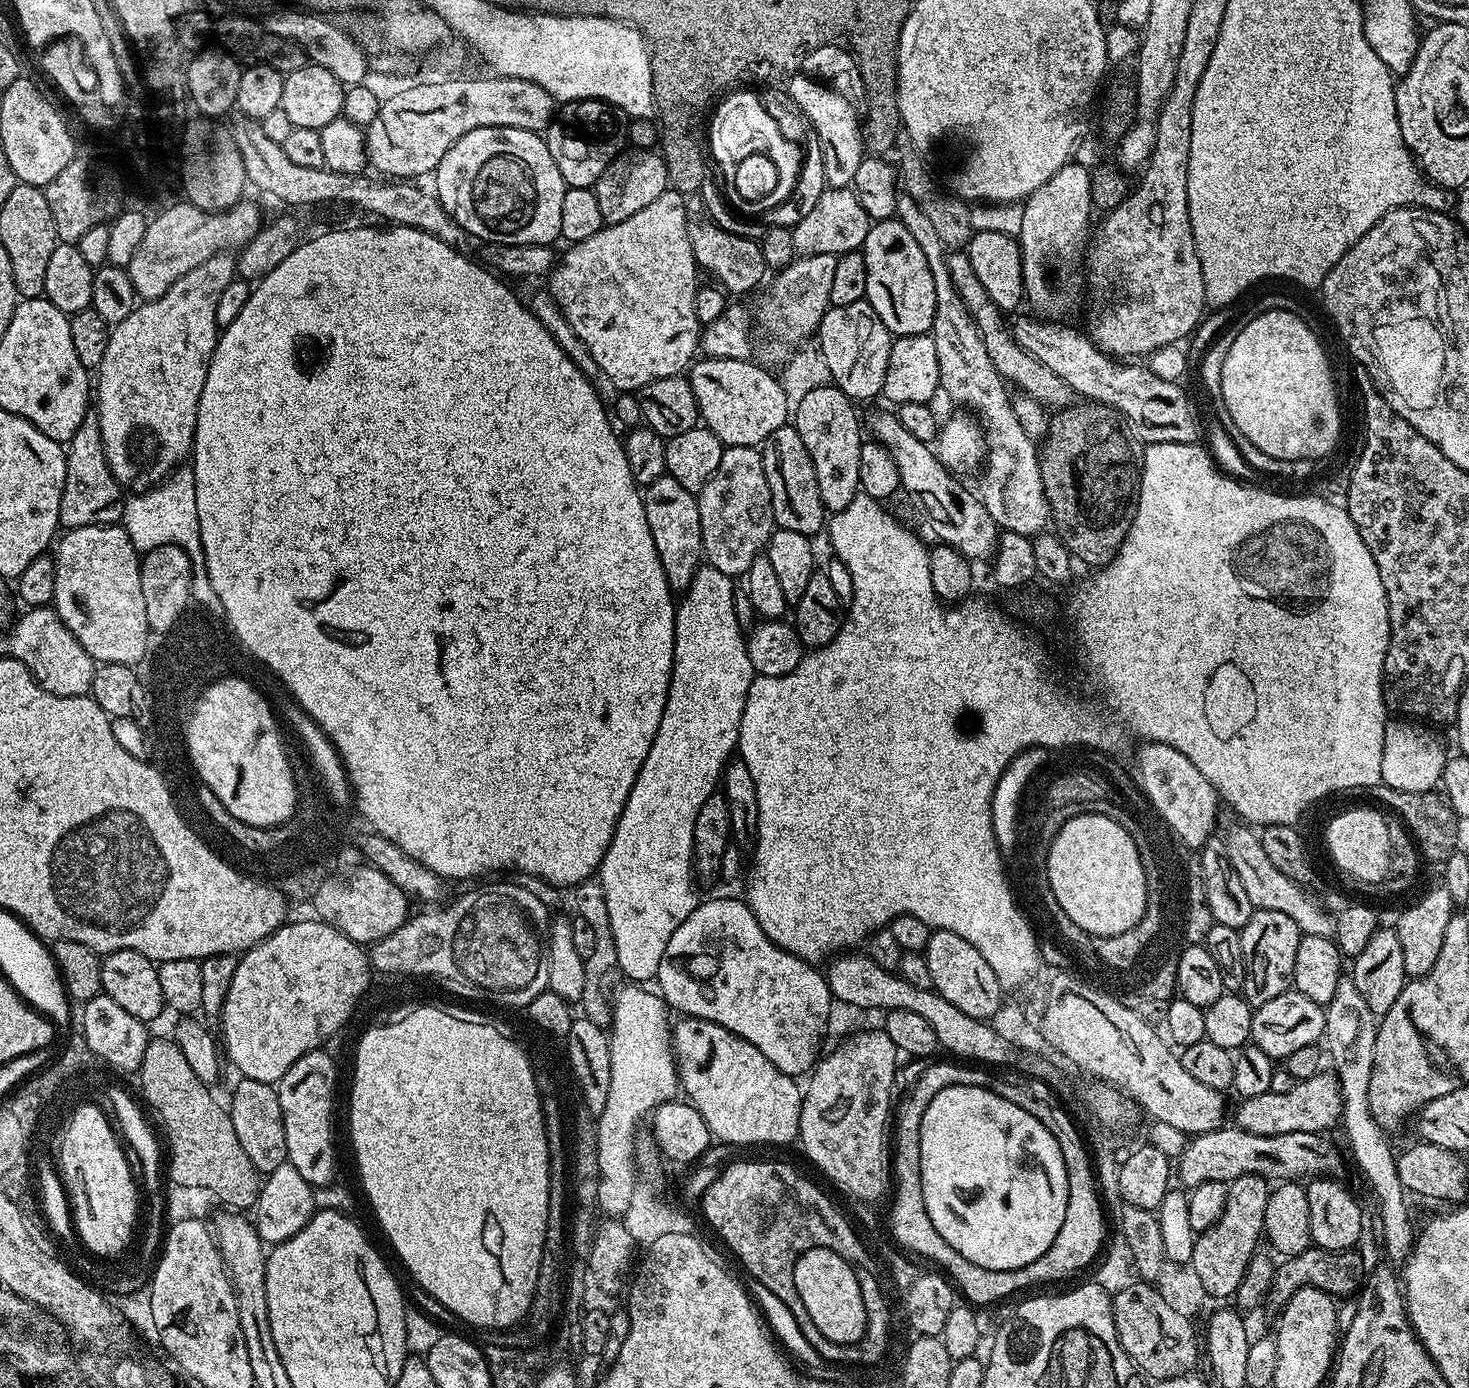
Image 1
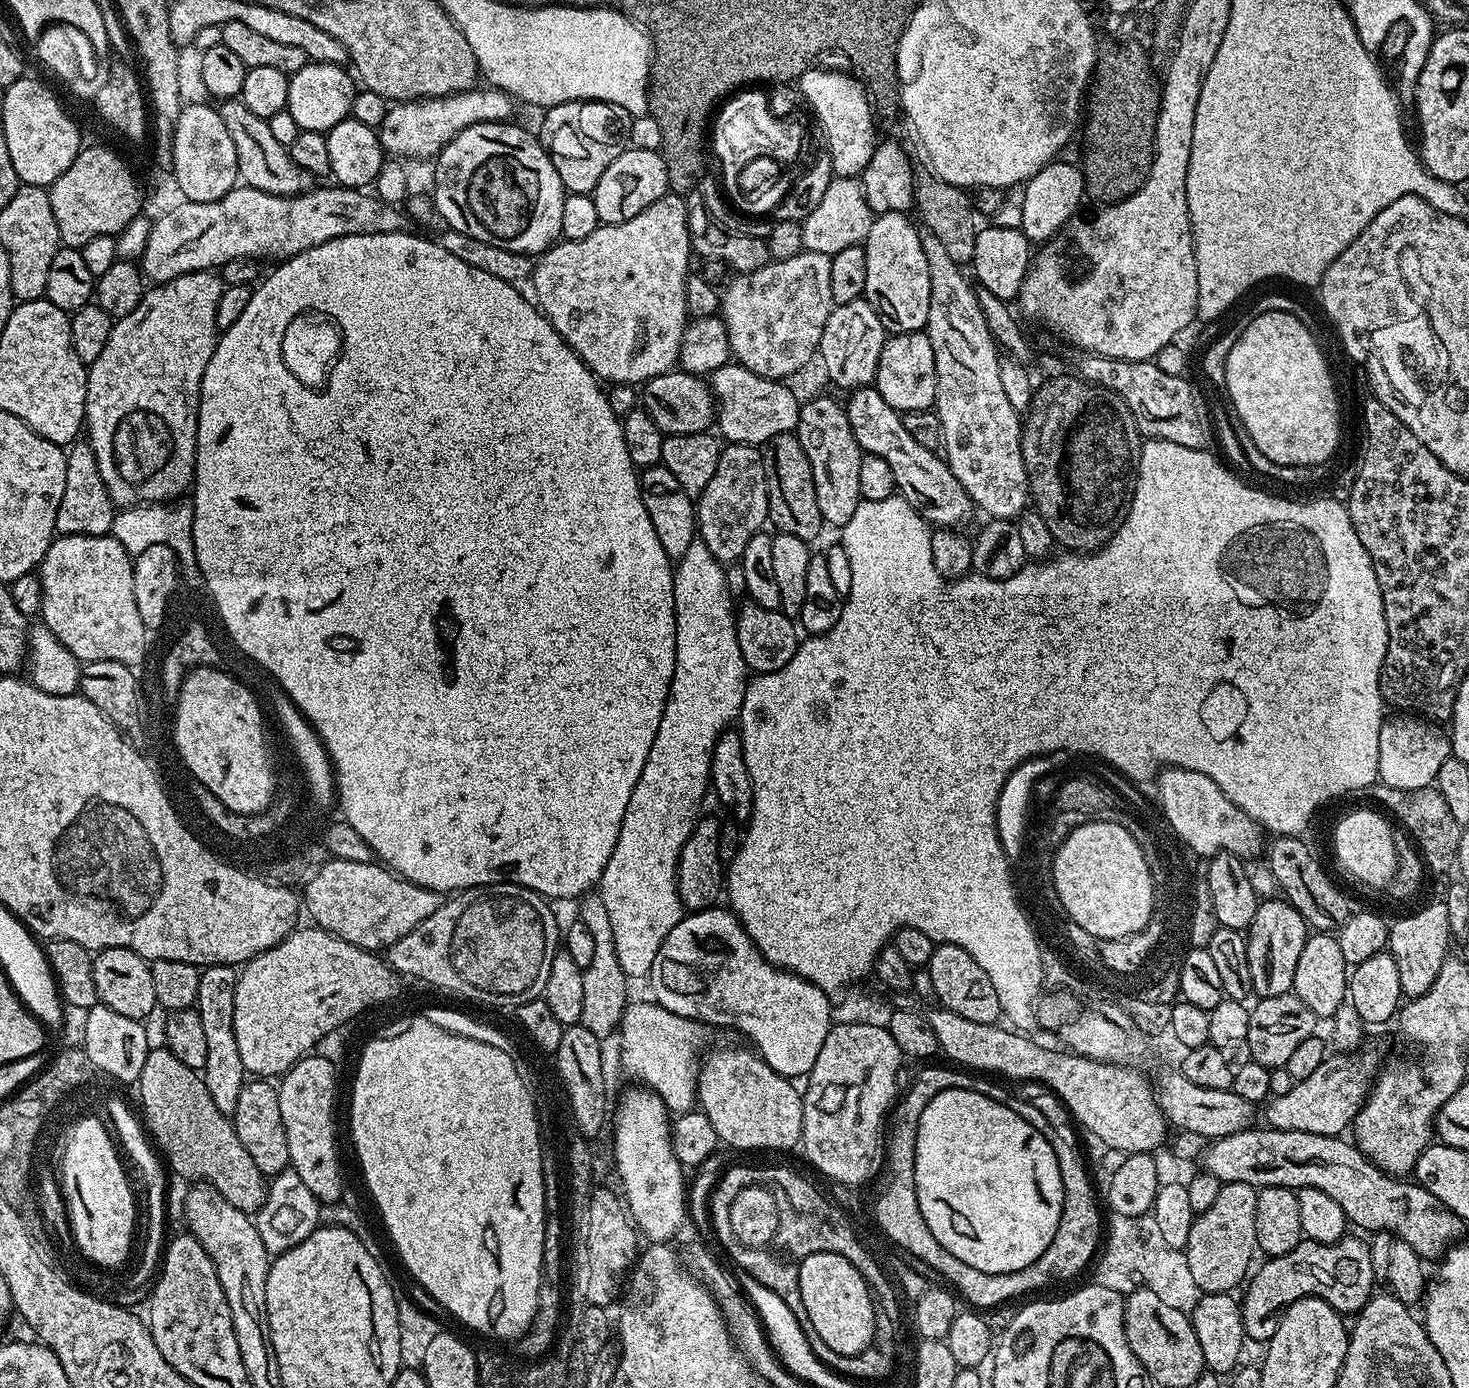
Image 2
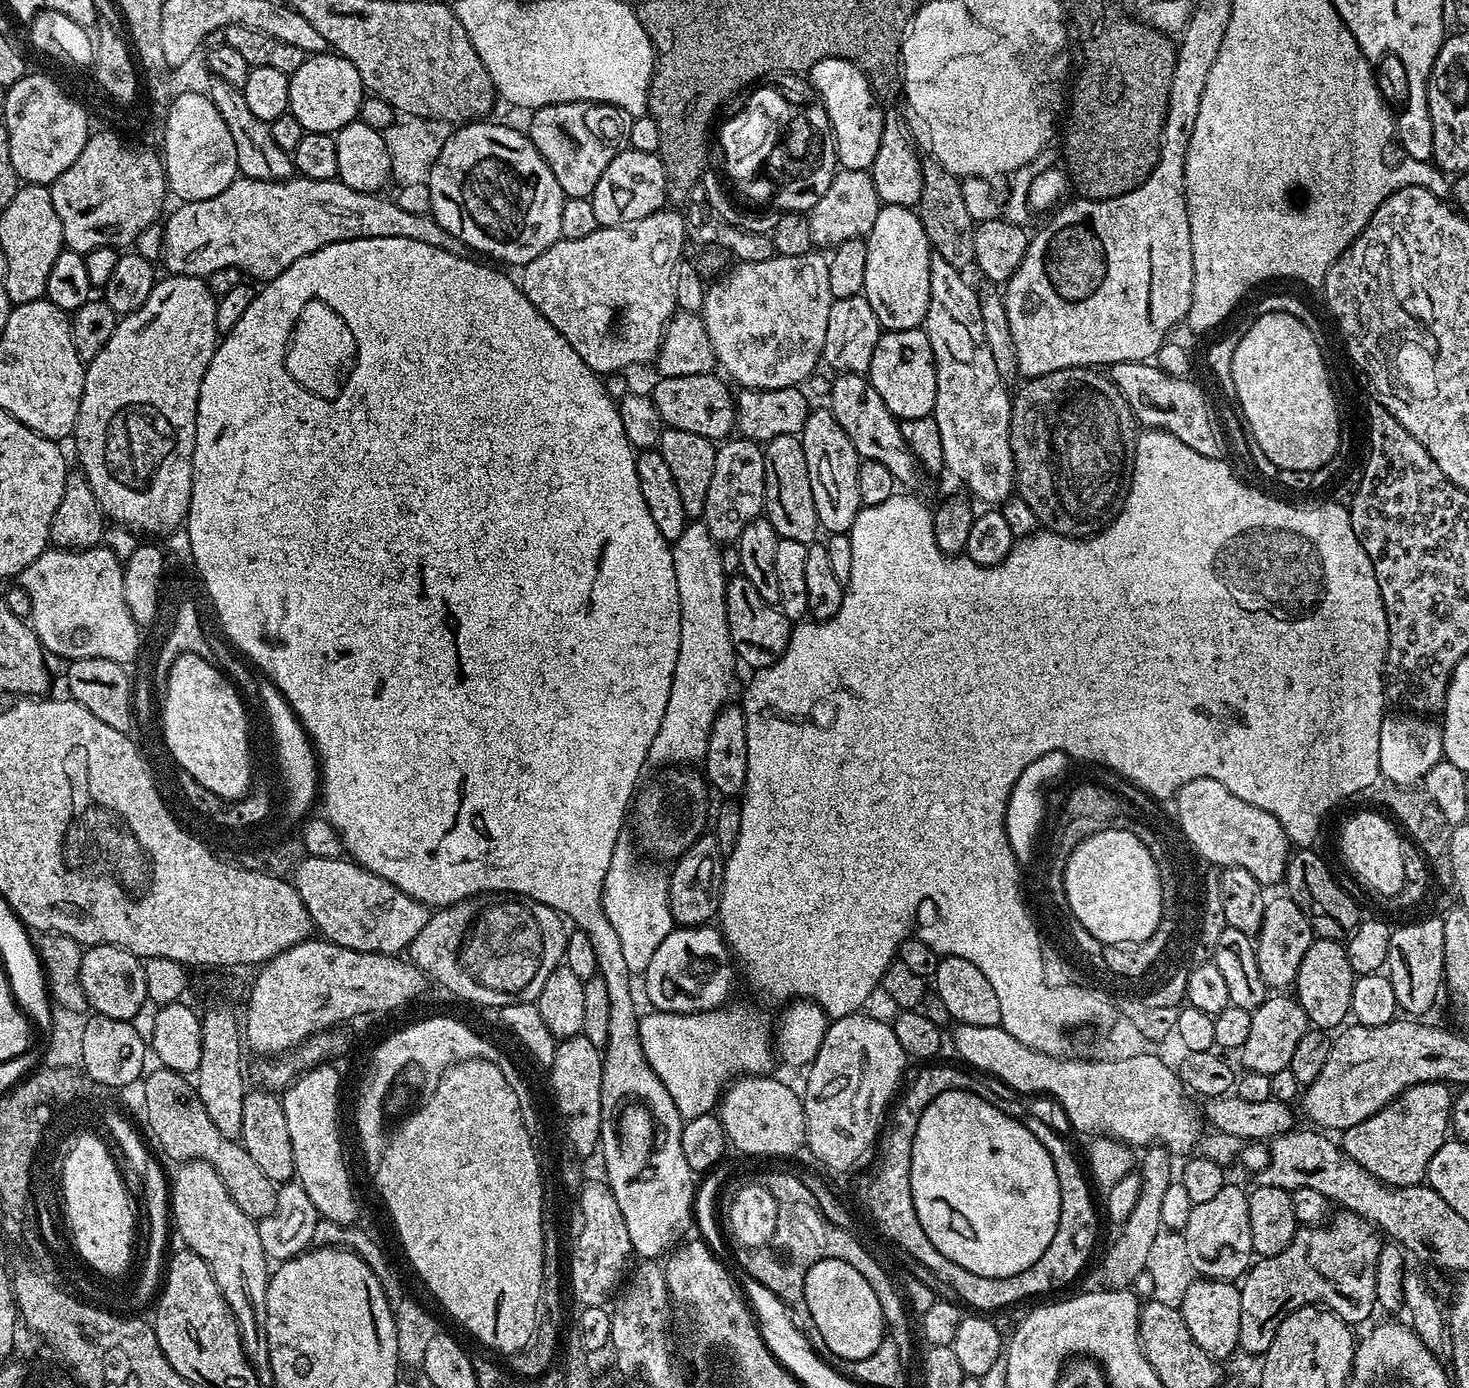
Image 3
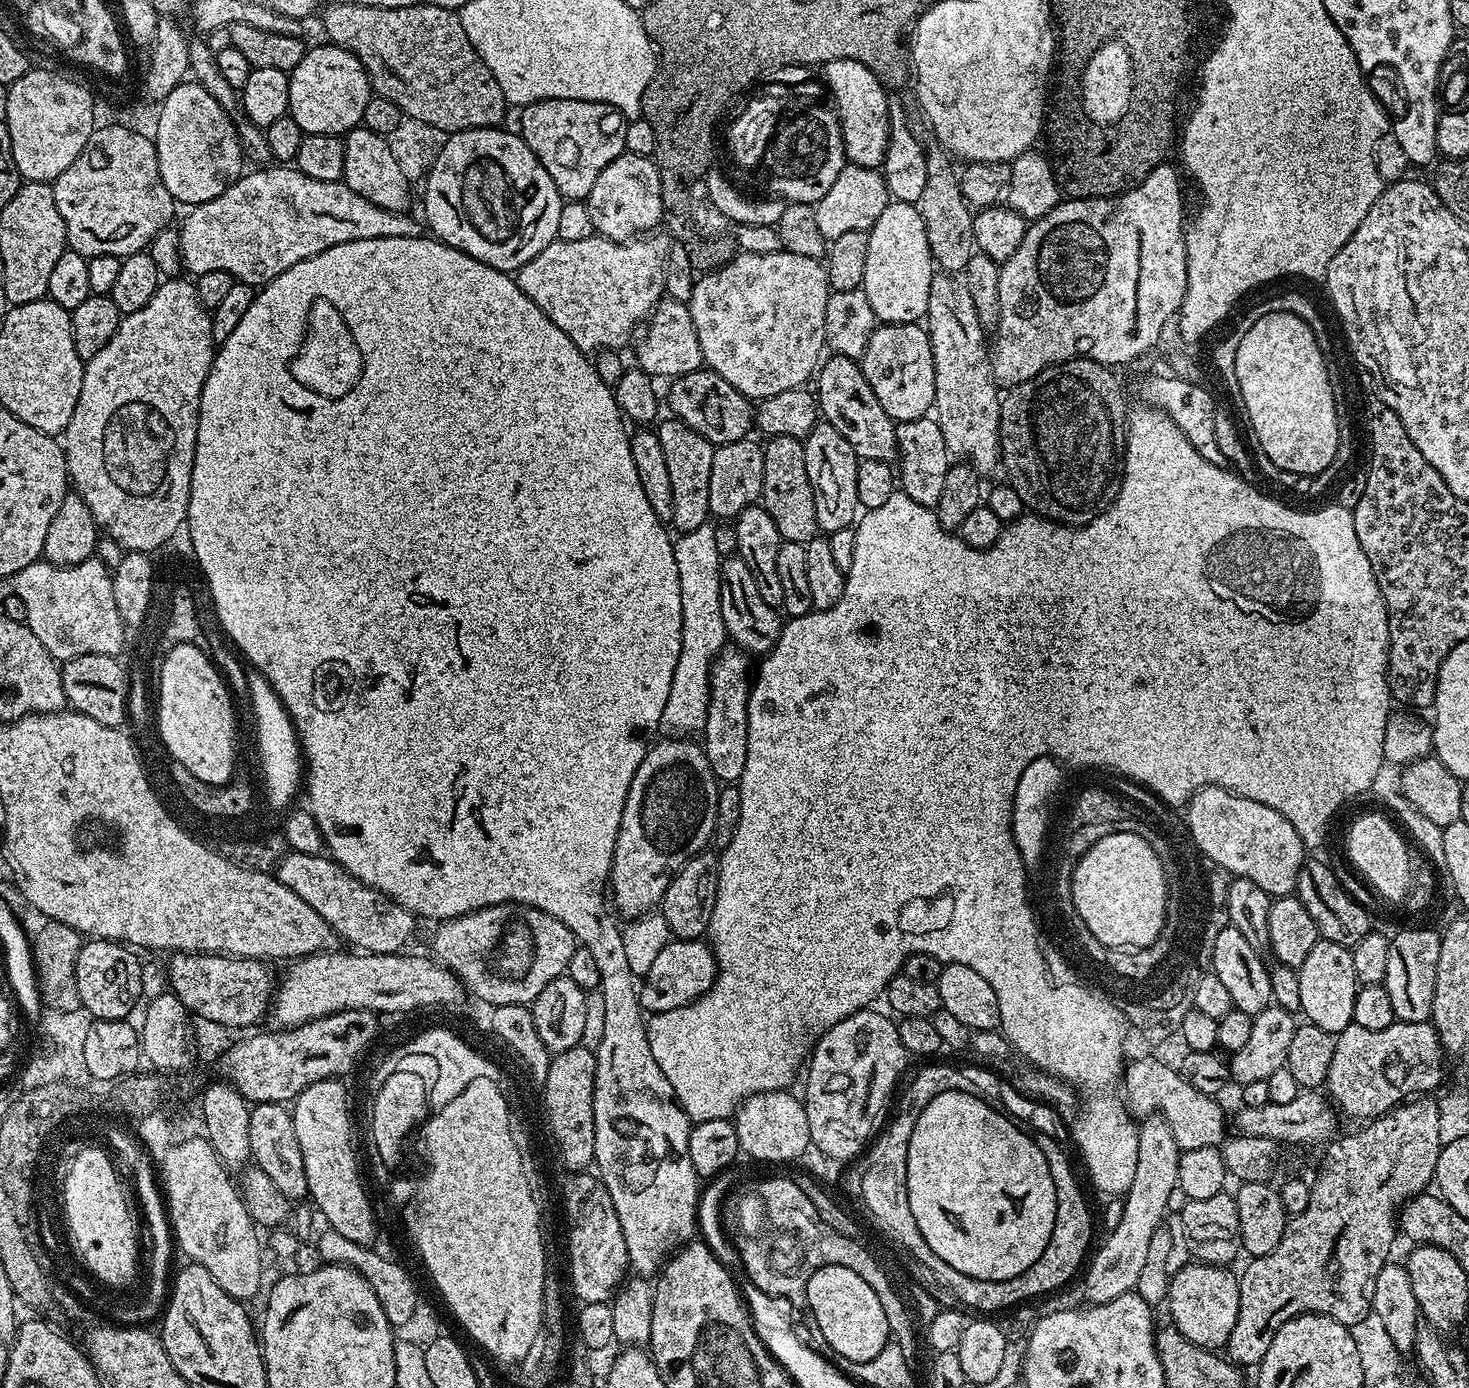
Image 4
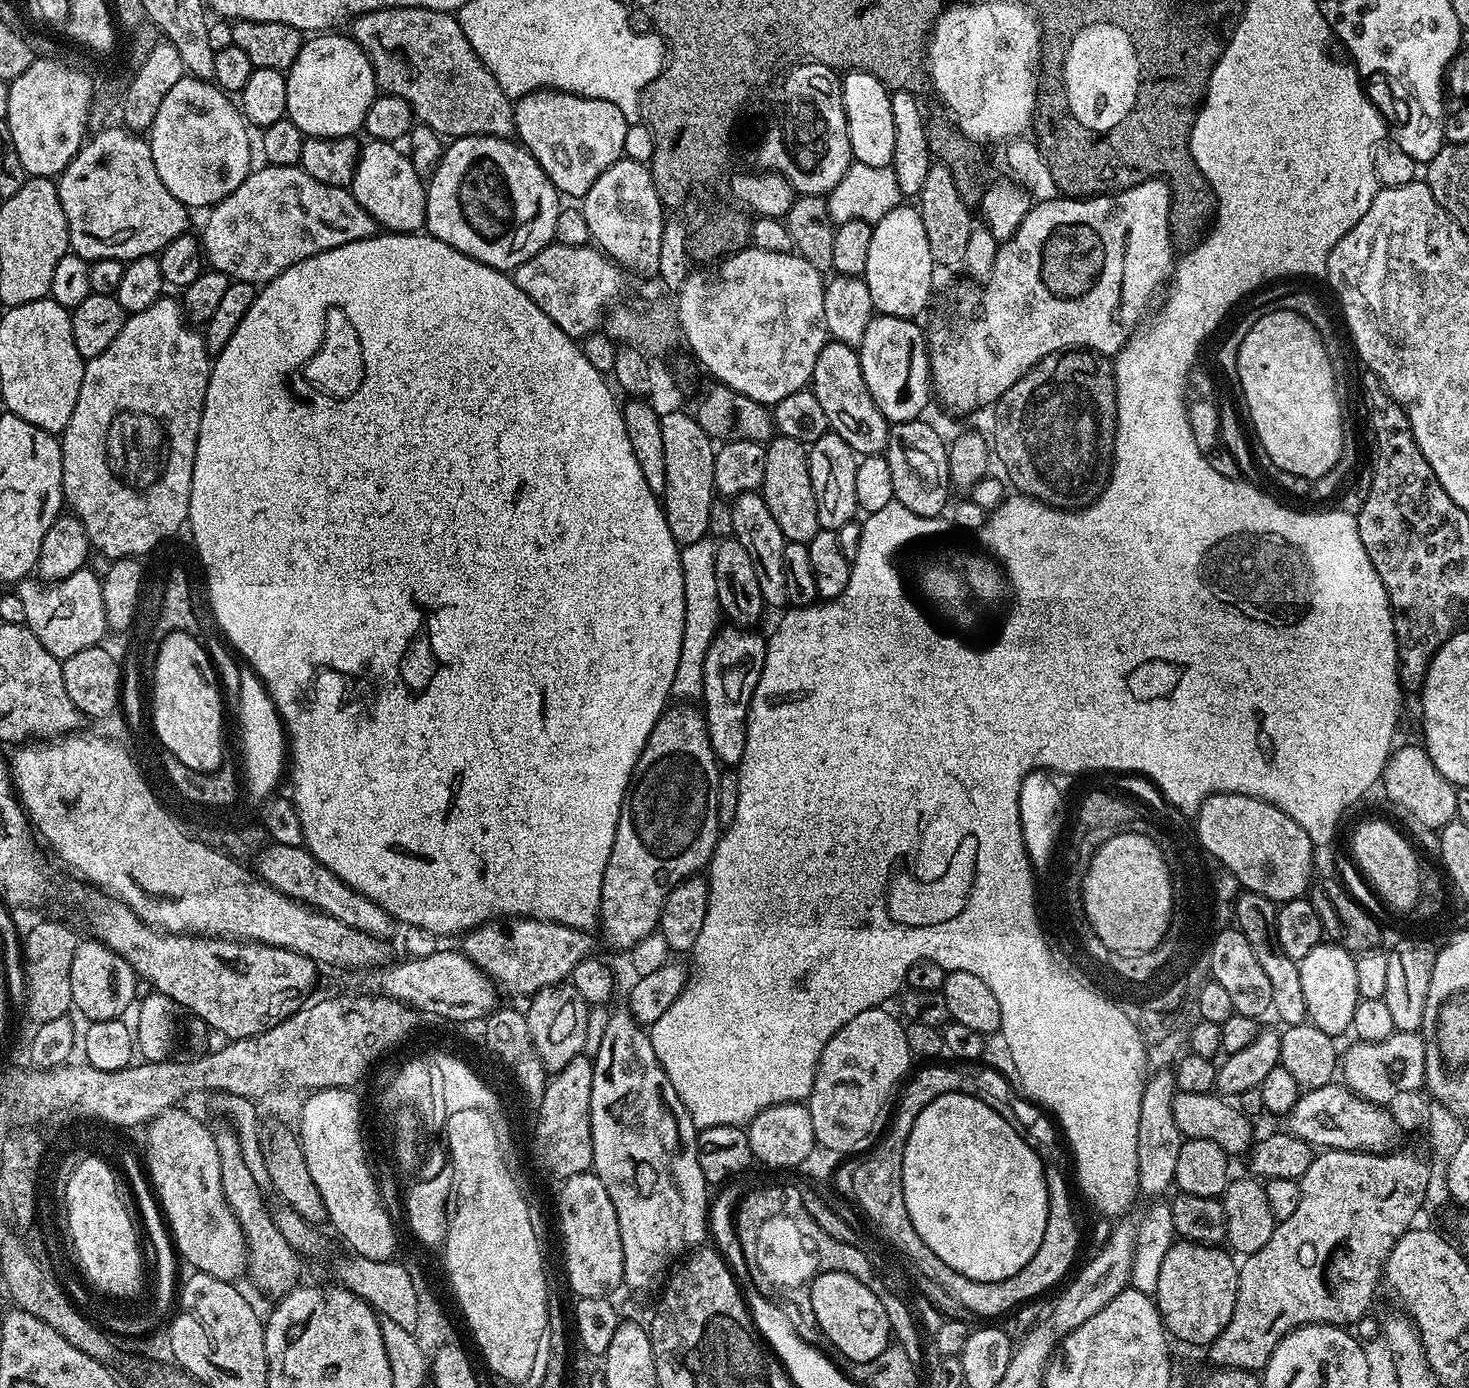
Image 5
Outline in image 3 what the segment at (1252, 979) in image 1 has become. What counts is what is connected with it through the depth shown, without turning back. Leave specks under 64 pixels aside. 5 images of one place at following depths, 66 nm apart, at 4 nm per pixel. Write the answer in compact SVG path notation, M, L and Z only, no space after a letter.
M1281 894L1265 899L1262 926L1254 937L1258 970L1262 974L1262 982L1272 990L1288 990L1295 985L1298 966L1302 966L1302 958L1306 958L1306 950L1310 950L1314 939L1314 929L1309 916L1301 905L1295 904L1292 897Z

